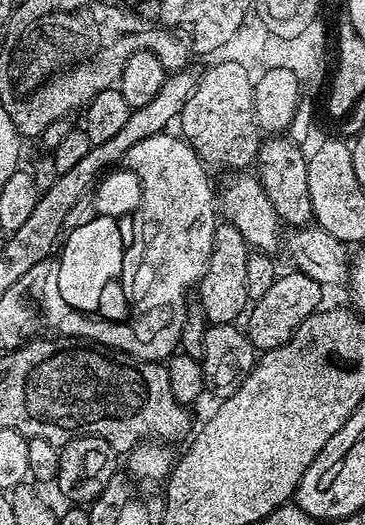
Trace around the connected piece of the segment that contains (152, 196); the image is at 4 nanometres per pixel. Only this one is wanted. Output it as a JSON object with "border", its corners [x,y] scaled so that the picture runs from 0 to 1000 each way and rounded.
{"border":[[[463,255],[403,261],[403,269],[359,276],[337,305],[340,316],[375,331],[386,347],[381,448],[386,440],[386,455],[397,461],[375,531],[348,539],[353,575],[370,581],[381,571],[419,570],[419,592],[370,592],[386,606],[375,638],[397,638],[397,623],[419,623],[419,638],[430,638],[430,678],[441,688],[460,686],[488,667],[518,552],[526,547],[532,552],[562,526],[600,423],[589,356],[584,364],[573,350],[562,305],[521,272],[482,255]]]}

